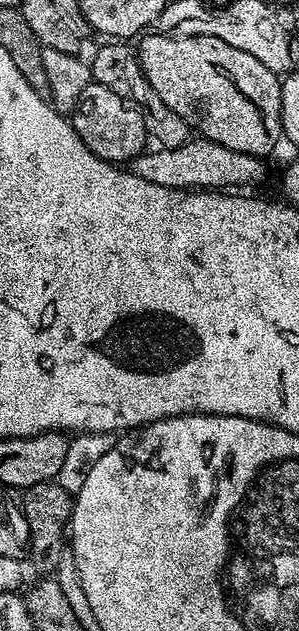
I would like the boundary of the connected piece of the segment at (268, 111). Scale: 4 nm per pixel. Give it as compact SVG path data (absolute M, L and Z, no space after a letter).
M148 31L139 41L140 66L150 87L158 91L162 103L174 115L188 124L189 130L197 129L203 140L255 157L267 158L276 144L281 144L281 78L270 67L258 63L254 55L246 55L246 51L238 51L238 47L210 35L171 37L169 33Z

